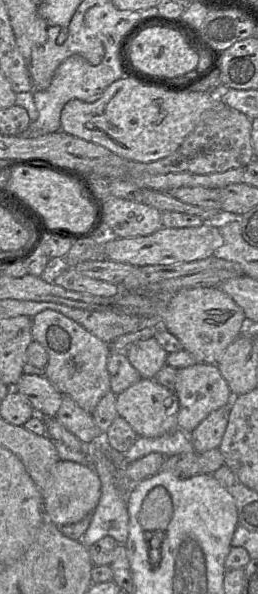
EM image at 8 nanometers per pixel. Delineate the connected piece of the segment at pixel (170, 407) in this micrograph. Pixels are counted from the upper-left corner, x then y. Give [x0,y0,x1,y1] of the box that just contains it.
[116,378,179,438]

